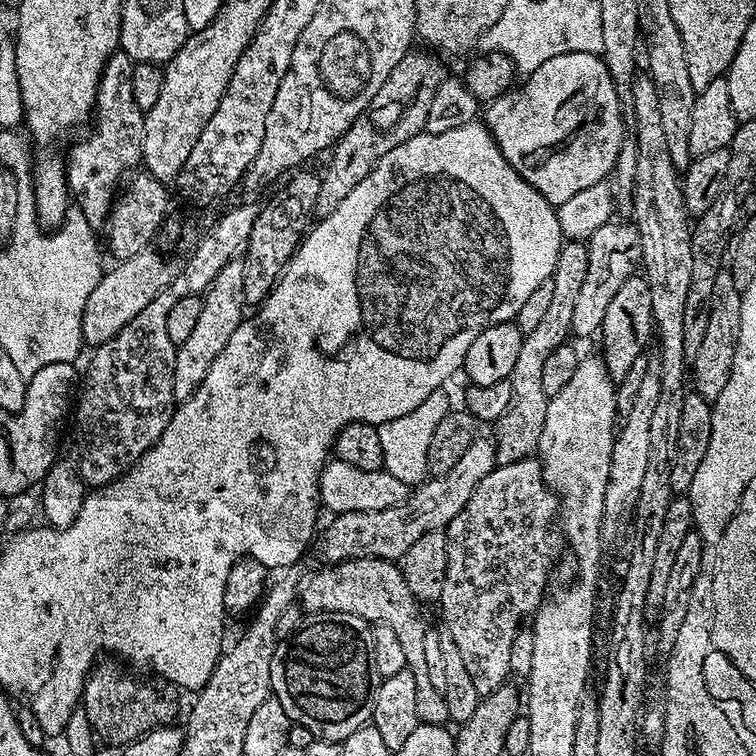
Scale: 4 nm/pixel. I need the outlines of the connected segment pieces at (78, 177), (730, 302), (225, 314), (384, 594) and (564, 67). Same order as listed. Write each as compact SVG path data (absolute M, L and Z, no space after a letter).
M98 114L96 124L99 130L86 137L85 140L76 143L69 156L66 156L65 176L68 178L69 191L78 190L78 192L84 196L84 198L76 204L76 206L82 210L83 217L86 218L88 224L91 225L94 230L100 230L100 228L103 229L106 226L105 215L113 209L114 195L118 190L118 186L106 186L106 184L108 184L108 182L118 184L122 178L121 174L124 173L130 165L136 162L139 163L142 146L139 140L131 139L127 120L118 116L118 114L116 114L116 116L101 116Z
M721 270L714 281L714 294L710 294L710 318L702 334L702 347L690 362L690 380L696 383L694 392L709 402L716 400L726 387L726 378L730 378L730 366L734 362L734 350L738 342L738 326L742 318L742 290L734 286L731 271Z
M240 258L226 262L226 266L222 266L222 270L218 270L208 291L203 293L204 305L198 323L194 326L190 338L186 338L186 342L179 344L176 349L176 361L174 362L175 401L185 400L196 392L202 378L206 378L214 358L218 358L218 354L222 354L222 346L226 346L230 342L230 334L234 334L245 319L246 270L244 266L245 261Z
M344 560L340 564L320 566L312 577L303 581L298 593L299 603L305 613L349 612L372 622L390 626L402 642L406 653L407 671L414 674L414 714L421 724L449 723L444 693L434 690L430 682L430 669L426 667L426 625L420 617L421 605L410 594L404 573L390 560Z
M571 52L558 54L538 70L527 73L524 85L513 87L483 109L482 120L489 134L496 140L500 153L510 162L513 170L534 190L538 190L548 199L548 203L557 206L572 198L580 190L594 183L609 179L613 165L624 145L624 120L620 99L616 87L612 85L610 74L603 59L597 54Z

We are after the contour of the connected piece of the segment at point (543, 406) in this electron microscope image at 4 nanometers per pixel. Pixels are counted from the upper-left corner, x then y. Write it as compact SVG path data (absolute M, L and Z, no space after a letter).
M569 240L561 243L560 253L556 259L556 268L552 271L553 298L542 322L538 322L538 326L534 326L534 330L524 333L522 351L514 361L514 370L508 376L512 387L510 404L494 424L497 465L514 464L519 460L527 460L539 449L542 426L546 426L546 410L550 399L546 390L542 390L542 370L546 358L550 358L552 351L565 344L569 339L574 316L574 301L578 295L578 286L582 286L582 278L586 276L587 265L588 245L585 241Z

